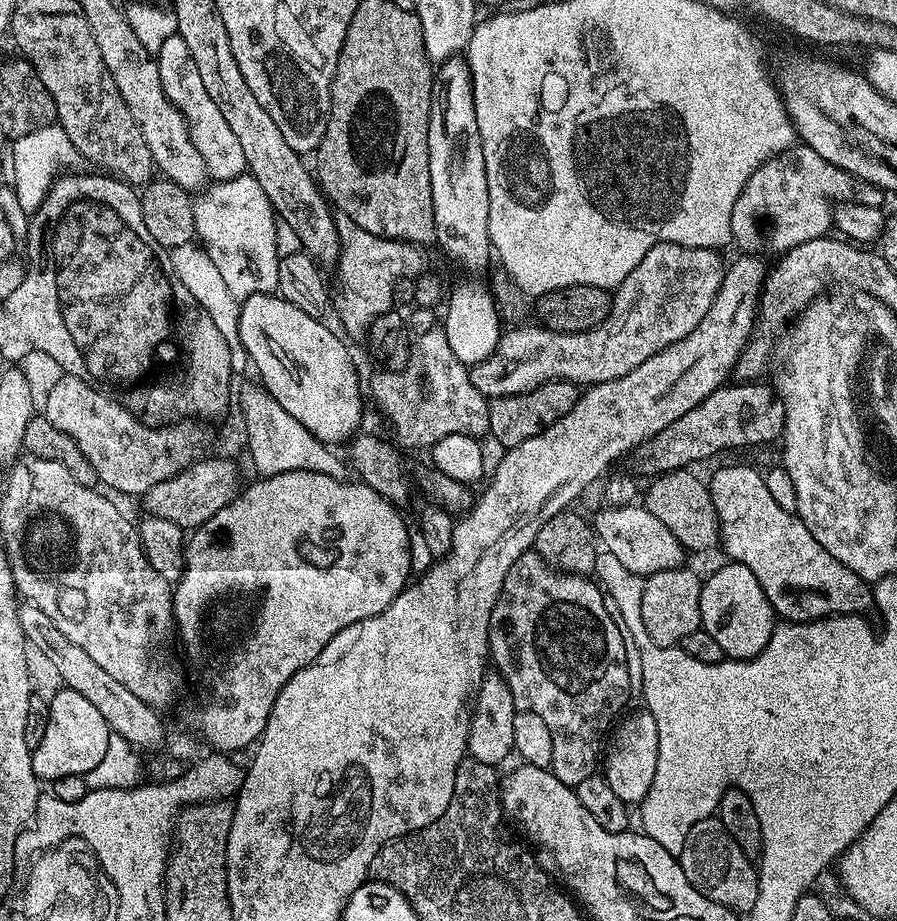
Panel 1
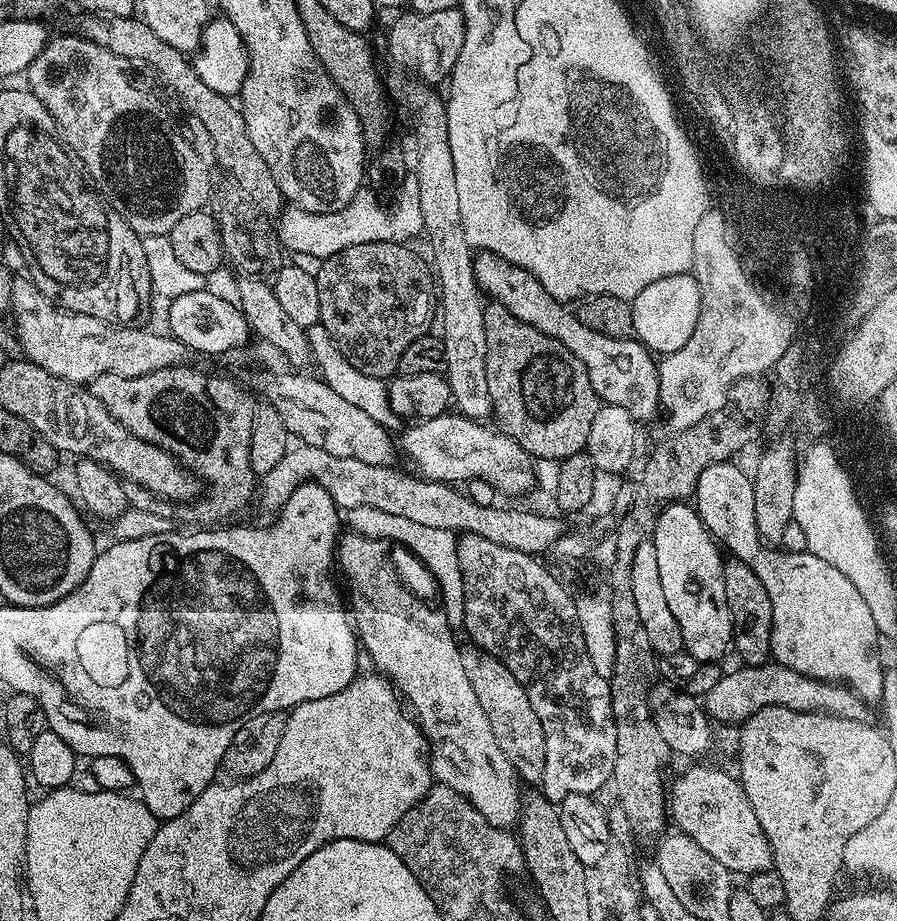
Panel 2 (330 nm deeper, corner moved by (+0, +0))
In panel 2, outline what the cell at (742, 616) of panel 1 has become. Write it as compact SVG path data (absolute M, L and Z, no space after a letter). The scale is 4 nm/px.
M688 502L667 504L660 512L650 539L654 550L658 550L662 591L678 621L678 630L682 630L684 651L702 662L723 661L724 651L732 648L732 619L726 602L725 557L720 556L717 541L712 539L708 527Z

